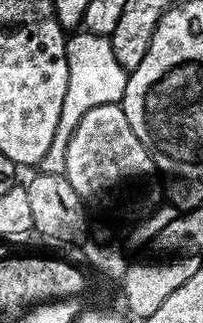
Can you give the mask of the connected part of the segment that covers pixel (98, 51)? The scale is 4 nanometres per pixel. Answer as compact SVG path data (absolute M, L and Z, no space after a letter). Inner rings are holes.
M85 31L75 32L66 42L66 54L68 55L68 87L70 90L64 95L64 107L60 107L60 123L56 127L52 147L48 147L48 155L44 155L44 159L40 162L40 169L43 173L62 173L65 170L68 139L72 137L72 131L76 131L76 123L80 123L80 119L84 119L84 114L92 111L92 107L119 104L119 83L125 82L128 76L128 70L120 67L120 63L116 63L116 51L112 51L109 37L101 37ZM78 81L82 85L88 84L89 81L94 85L106 85L102 89L102 97L93 97L92 94L78 89Z

